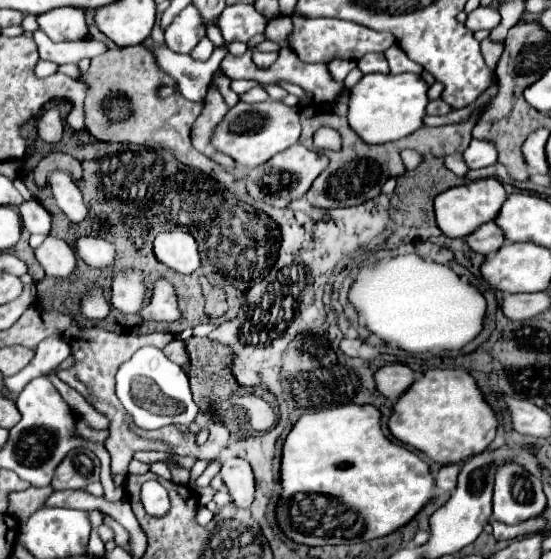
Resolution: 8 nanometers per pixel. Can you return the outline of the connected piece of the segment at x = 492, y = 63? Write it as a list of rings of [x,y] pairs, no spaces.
[[[484,38],[480,42],[480,50],[482,50],[482,56],[486,60],[486,66],[490,70],[496,70],[498,66],[498,60],[502,56],[502,50],[504,50],[504,42],[494,42],[492,38]]]

